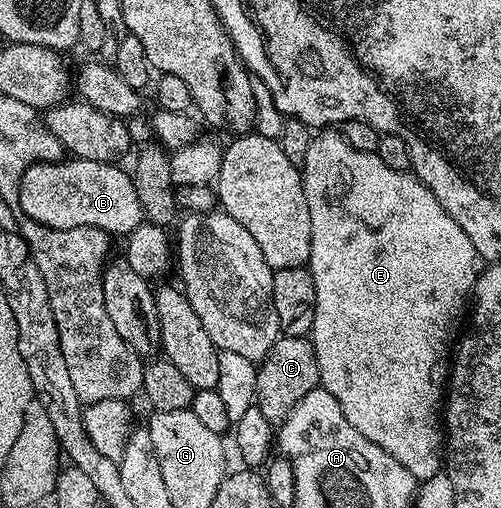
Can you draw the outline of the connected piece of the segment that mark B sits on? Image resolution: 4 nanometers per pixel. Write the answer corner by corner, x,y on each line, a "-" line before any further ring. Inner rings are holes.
61,158
57,162
37,162
25,170
20,186
20,212
42,226
53,230
67,230
76,227
98,227
111,235
128,236
145,221
145,214
136,197
131,173
122,170
121,165
111,162
84,160
83,158

